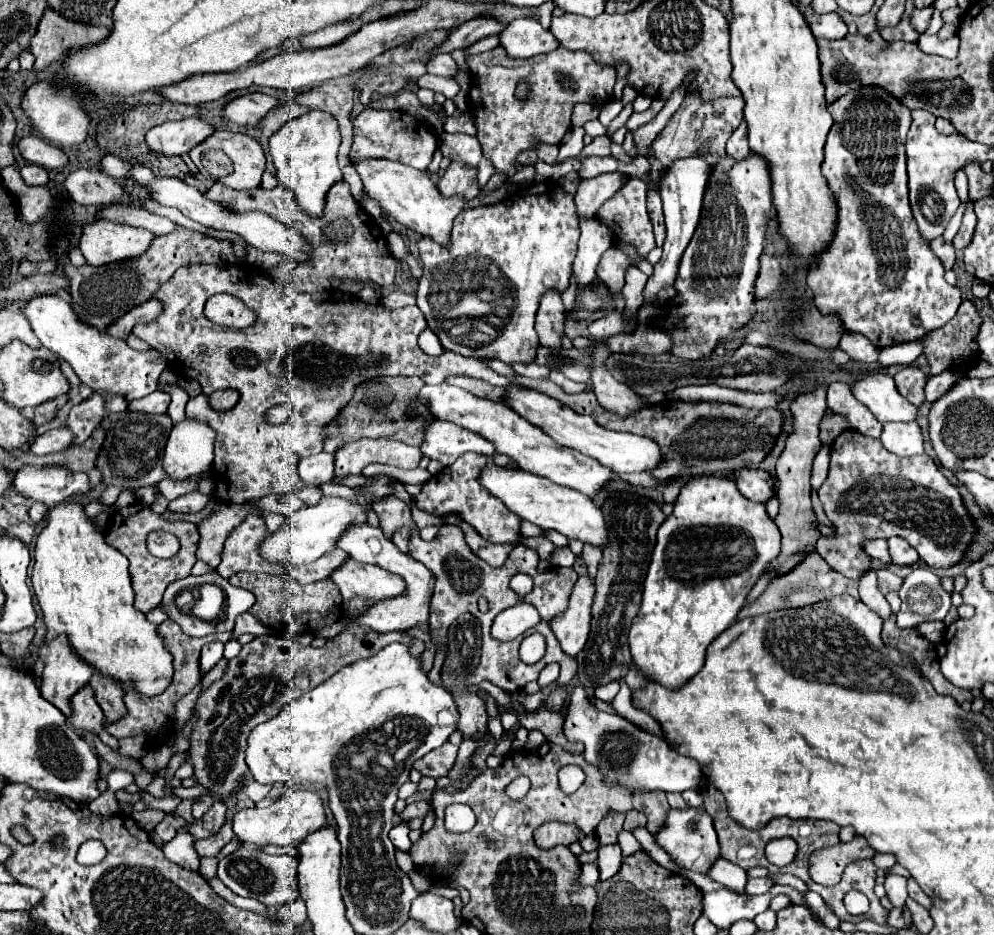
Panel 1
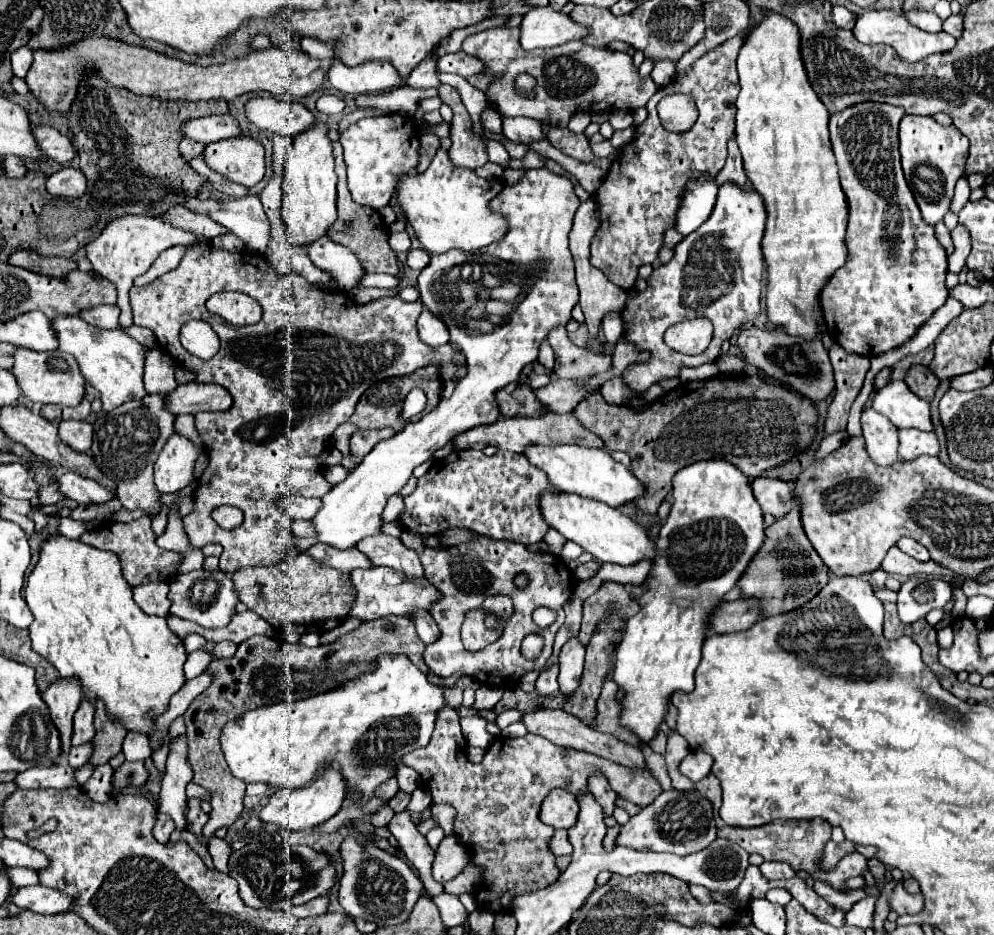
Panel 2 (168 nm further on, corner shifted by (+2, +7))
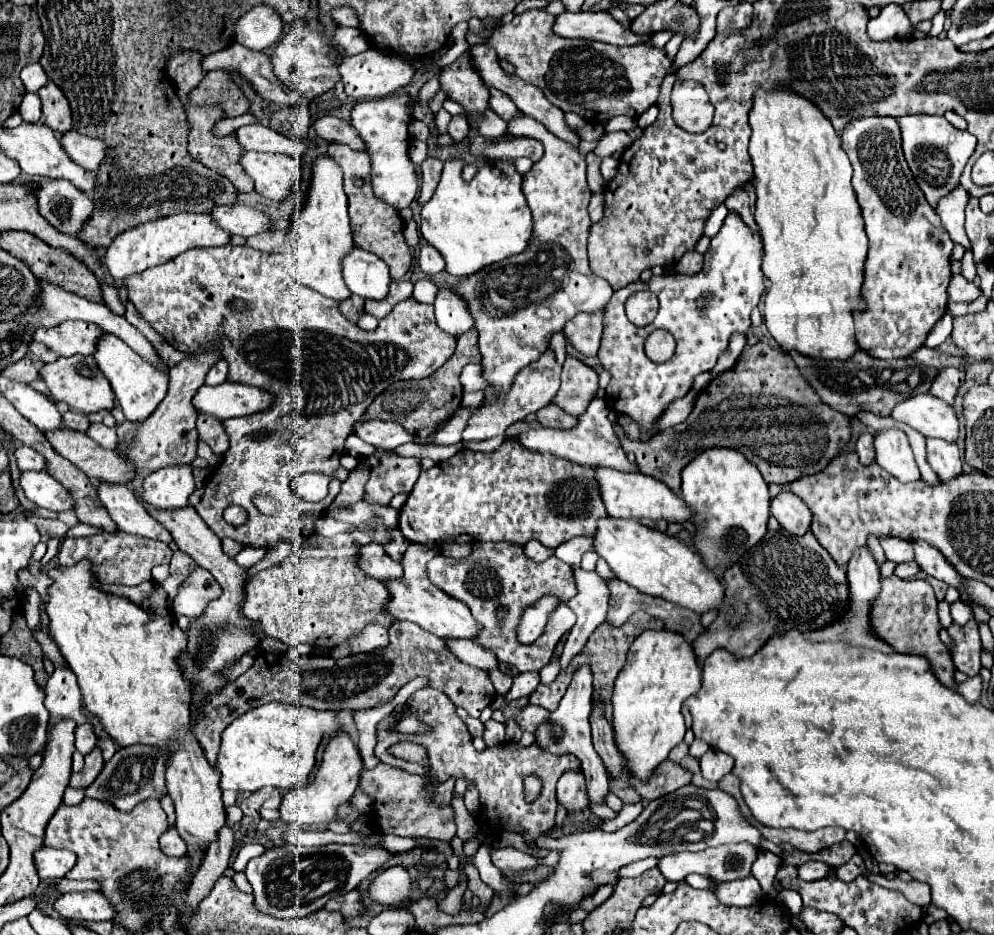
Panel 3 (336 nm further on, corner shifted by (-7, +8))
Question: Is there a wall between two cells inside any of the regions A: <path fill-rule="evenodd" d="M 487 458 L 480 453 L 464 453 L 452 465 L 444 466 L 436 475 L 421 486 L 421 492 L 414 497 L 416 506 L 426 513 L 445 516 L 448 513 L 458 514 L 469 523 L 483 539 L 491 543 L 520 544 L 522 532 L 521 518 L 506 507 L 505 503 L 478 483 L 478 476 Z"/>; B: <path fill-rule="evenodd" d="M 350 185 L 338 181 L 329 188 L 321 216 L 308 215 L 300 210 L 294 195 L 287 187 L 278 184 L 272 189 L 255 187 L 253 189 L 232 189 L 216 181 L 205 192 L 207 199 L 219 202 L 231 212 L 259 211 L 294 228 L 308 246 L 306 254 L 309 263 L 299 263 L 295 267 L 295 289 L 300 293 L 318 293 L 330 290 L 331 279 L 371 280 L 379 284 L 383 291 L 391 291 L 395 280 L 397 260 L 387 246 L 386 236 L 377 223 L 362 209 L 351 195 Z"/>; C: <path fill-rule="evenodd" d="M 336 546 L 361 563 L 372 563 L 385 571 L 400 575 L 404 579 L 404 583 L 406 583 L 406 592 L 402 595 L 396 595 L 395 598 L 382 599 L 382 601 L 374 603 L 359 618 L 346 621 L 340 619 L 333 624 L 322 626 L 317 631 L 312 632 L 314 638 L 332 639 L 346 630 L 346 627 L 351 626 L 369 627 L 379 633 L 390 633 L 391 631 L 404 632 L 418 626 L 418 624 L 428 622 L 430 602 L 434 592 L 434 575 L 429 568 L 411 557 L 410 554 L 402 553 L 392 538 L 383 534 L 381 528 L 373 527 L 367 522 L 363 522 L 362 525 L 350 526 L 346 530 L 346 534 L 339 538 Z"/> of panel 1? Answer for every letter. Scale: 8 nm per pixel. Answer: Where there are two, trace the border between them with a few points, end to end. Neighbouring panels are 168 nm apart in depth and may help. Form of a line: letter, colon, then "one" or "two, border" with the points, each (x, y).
A: one
B: one
C: one

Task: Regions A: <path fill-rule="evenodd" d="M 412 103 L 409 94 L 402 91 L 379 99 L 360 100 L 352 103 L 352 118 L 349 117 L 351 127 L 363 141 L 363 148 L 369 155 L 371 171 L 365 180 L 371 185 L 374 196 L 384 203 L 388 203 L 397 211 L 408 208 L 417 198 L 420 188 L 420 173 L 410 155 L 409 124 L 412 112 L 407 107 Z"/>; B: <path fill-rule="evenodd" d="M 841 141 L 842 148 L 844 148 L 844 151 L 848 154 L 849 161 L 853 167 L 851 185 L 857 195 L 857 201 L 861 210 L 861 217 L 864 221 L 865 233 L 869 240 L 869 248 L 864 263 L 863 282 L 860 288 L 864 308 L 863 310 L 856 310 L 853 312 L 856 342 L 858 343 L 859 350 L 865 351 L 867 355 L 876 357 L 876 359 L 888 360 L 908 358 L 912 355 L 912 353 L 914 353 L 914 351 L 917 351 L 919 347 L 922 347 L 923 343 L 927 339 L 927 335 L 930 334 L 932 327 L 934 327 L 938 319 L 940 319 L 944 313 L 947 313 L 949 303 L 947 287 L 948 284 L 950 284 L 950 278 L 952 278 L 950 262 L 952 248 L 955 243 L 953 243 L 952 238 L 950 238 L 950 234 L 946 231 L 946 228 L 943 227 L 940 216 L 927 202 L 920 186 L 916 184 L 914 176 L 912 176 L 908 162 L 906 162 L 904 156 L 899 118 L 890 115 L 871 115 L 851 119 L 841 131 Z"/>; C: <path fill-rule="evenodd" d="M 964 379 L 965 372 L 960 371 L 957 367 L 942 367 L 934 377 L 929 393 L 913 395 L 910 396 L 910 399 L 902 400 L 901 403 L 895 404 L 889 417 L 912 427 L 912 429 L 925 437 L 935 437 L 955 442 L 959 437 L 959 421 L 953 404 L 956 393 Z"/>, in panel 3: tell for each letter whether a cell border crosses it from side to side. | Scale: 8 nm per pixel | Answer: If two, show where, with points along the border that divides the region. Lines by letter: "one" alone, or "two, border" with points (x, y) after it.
A: one
B: one
C: two, border (928, 393), (940, 398), (944, 402), (952, 404)

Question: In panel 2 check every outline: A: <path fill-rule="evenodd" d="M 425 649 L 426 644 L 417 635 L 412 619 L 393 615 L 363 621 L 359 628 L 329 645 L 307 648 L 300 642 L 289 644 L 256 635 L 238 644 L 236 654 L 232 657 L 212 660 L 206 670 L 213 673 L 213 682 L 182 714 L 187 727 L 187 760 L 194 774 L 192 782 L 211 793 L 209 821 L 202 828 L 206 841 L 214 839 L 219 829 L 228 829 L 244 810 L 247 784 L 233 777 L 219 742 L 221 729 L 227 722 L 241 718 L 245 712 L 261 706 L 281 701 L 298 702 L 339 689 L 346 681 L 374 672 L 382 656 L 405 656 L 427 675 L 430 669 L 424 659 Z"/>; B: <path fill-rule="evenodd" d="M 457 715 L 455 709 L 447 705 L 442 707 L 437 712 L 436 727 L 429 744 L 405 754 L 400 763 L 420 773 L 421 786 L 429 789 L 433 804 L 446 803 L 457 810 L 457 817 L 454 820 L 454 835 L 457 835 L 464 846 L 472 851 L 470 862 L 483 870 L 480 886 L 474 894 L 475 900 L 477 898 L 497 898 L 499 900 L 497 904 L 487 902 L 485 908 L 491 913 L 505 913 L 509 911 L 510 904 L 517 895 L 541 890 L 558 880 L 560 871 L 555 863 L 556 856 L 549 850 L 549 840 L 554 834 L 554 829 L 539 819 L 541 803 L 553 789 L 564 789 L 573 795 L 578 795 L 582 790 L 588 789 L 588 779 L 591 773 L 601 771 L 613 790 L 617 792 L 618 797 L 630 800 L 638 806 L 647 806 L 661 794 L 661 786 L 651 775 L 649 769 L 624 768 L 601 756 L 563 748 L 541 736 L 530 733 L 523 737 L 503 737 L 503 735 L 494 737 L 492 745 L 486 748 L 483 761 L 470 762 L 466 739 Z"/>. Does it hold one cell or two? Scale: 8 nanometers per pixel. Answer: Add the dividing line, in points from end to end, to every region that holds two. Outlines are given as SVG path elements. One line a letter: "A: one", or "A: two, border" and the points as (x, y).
A: one
B: one

